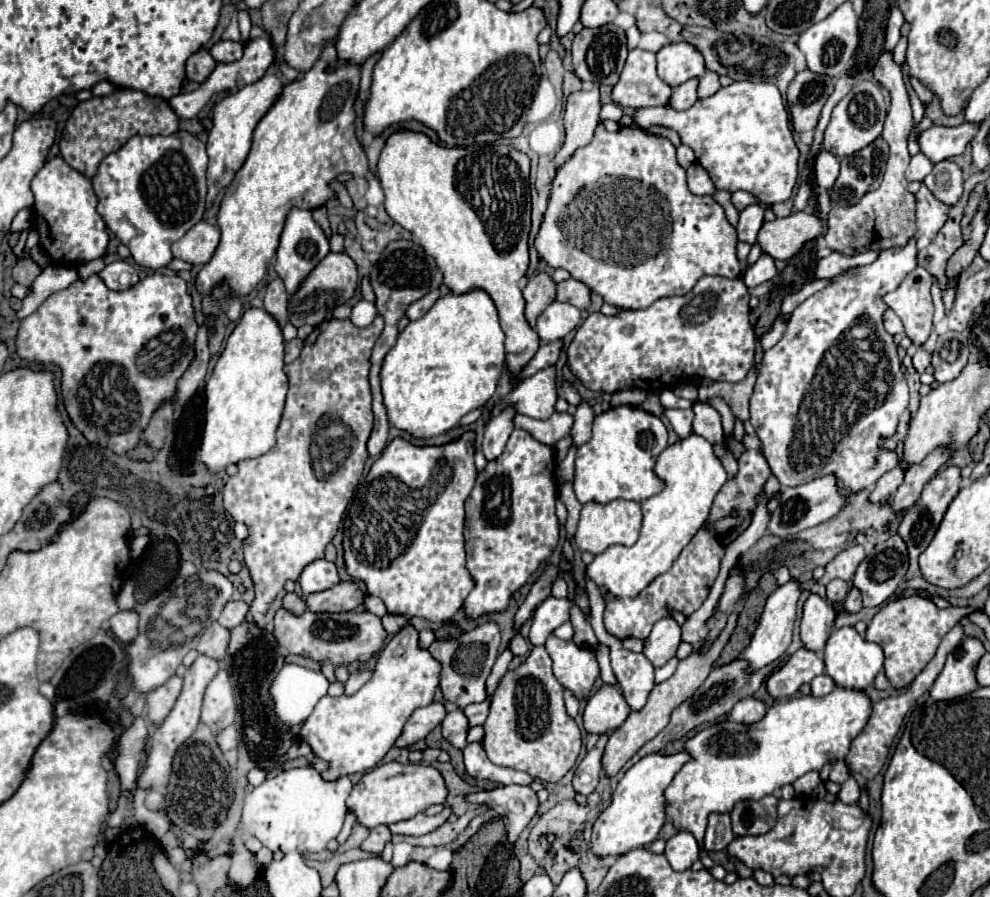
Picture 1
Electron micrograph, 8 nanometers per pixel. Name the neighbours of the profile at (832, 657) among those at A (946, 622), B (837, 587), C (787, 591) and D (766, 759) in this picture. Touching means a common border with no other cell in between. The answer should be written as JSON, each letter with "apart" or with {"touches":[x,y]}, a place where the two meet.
{"A":{"touches":[879,646]},"B":"apart","C":"apart","D":{"touches":[850,688]}}

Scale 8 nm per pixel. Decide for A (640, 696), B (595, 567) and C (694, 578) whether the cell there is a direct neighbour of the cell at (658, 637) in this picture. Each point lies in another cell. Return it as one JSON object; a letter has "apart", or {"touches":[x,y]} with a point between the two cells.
{"A":{"touches":[648,660]},"B":"apart","C":{"touches":[654,624]}}

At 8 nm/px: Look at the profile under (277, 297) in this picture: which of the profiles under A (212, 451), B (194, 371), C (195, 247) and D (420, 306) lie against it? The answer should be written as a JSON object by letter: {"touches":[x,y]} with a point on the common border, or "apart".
{"A":{"touches":[271,316]},"B":"apart","C":"apart","D":"apart"}

